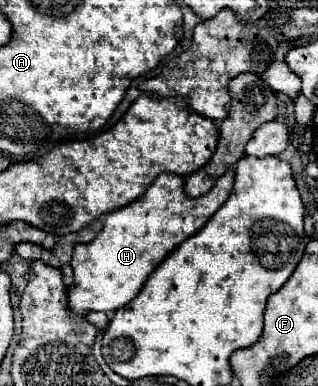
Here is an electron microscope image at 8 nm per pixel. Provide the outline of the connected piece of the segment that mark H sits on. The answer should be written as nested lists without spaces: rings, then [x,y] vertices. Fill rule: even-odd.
[[[234,171],[224,173],[210,193],[192,199],[184,193],[184,179],[162,173],[134,203],[104,215],[104,227],[94,241],[76,245],[72,253],[74,283],[68,289],[68,309],[86,315],[90,311],[112,313],[128,305],[144,287],[148,275],[188,237],[198,233],[232,193]]]

